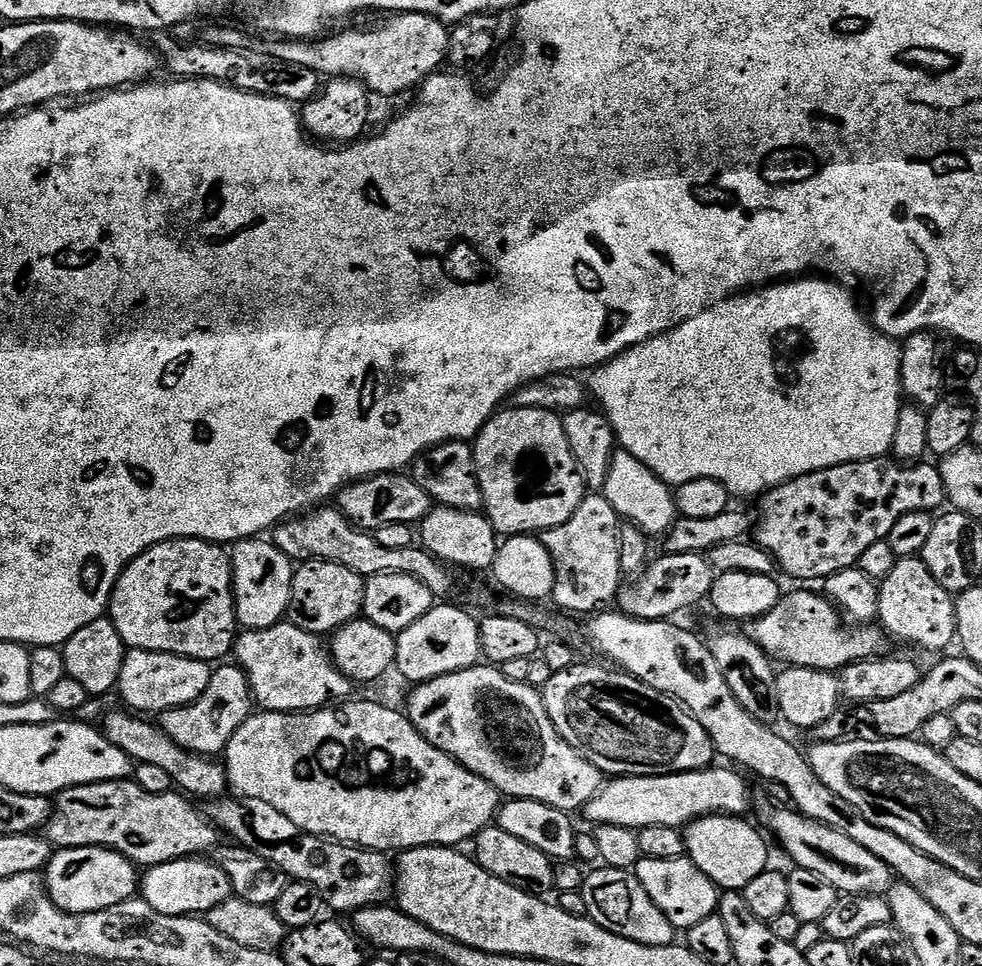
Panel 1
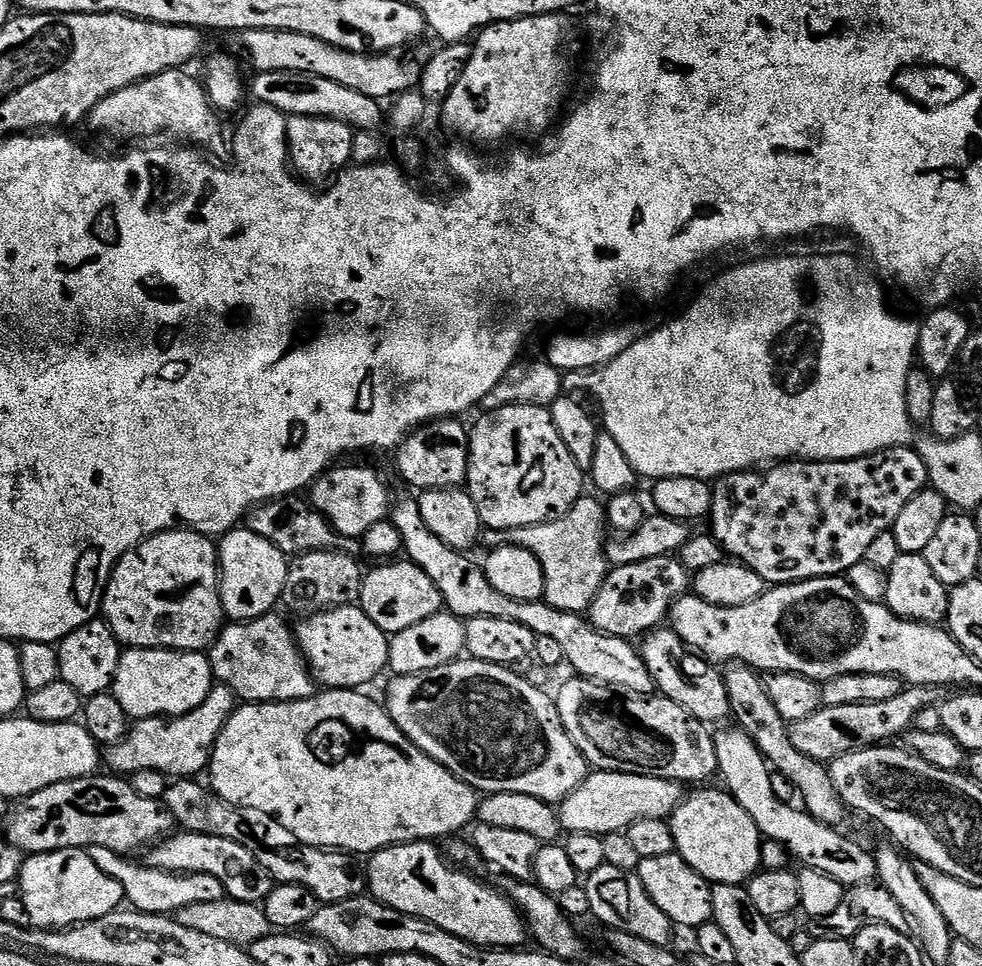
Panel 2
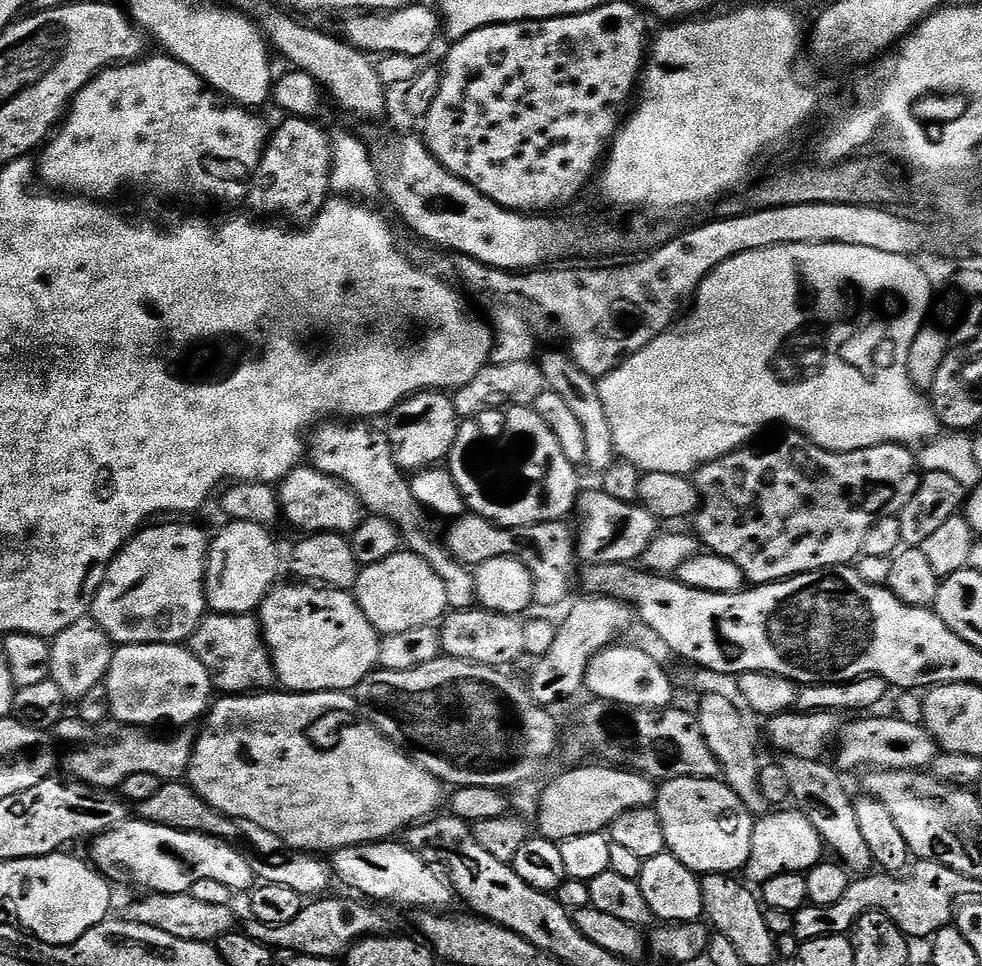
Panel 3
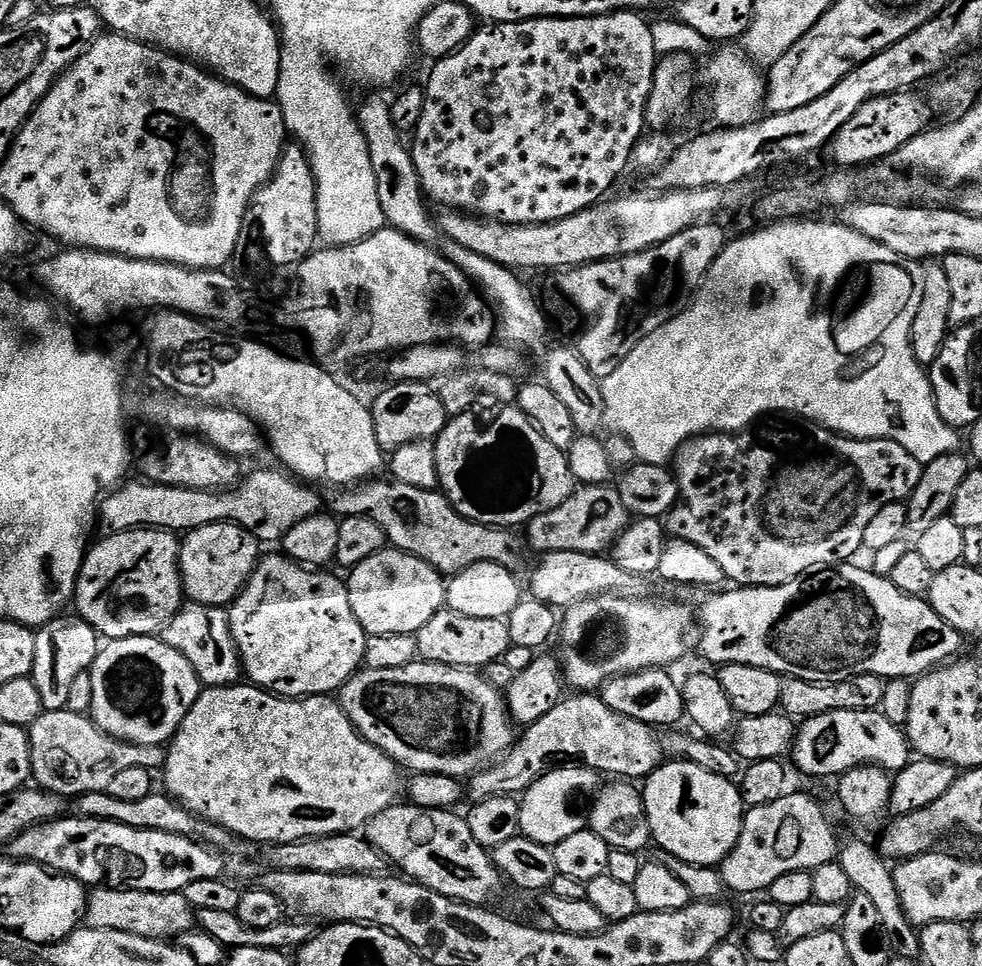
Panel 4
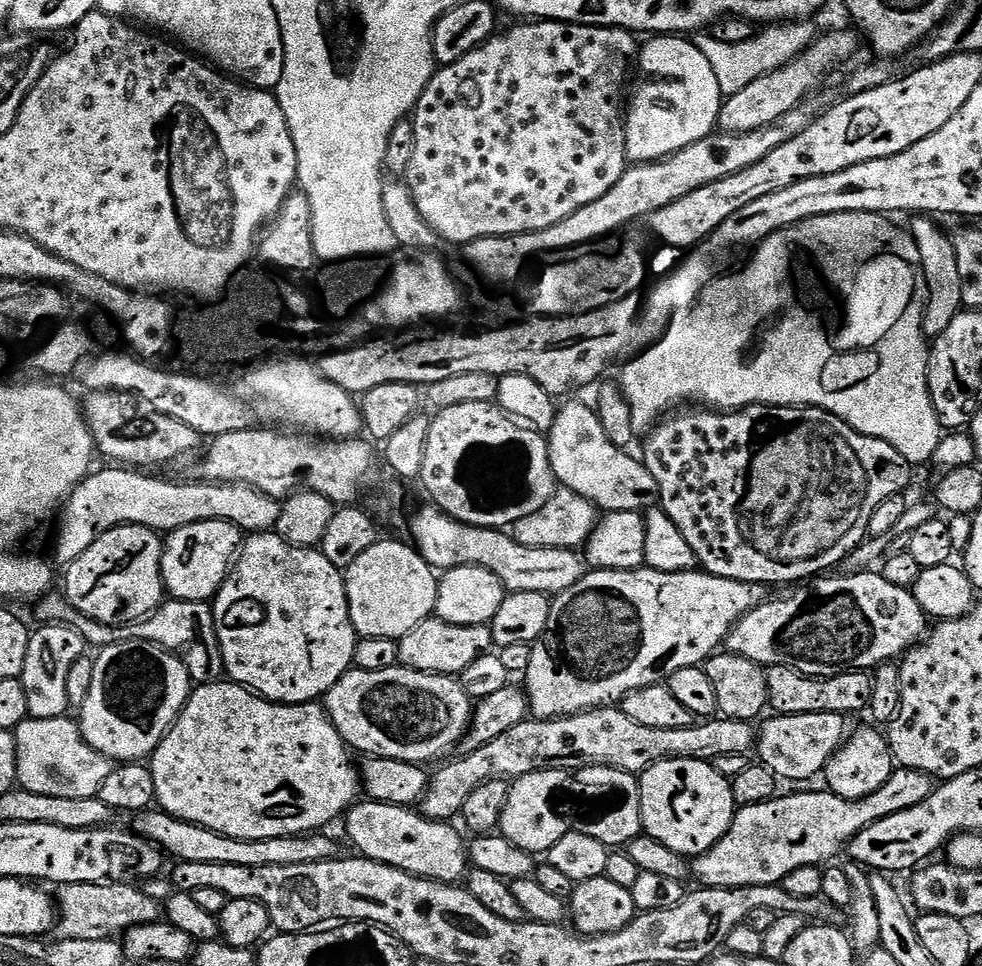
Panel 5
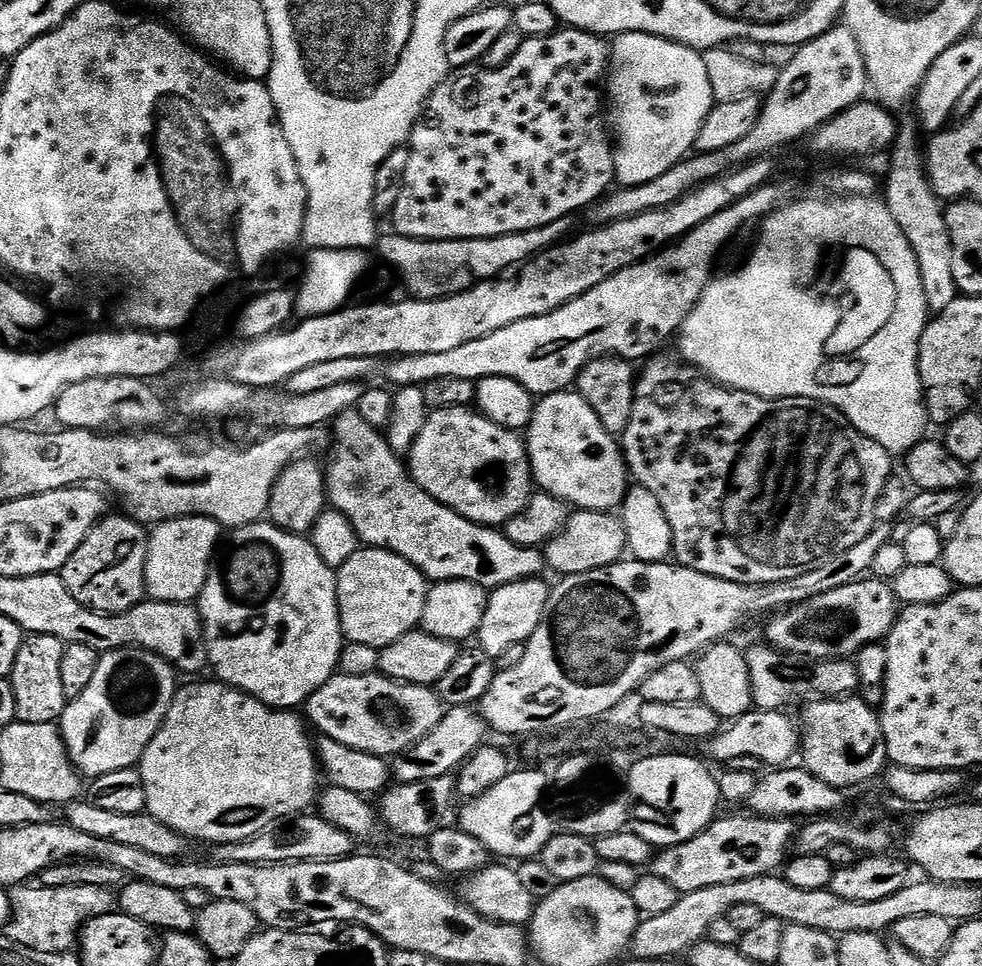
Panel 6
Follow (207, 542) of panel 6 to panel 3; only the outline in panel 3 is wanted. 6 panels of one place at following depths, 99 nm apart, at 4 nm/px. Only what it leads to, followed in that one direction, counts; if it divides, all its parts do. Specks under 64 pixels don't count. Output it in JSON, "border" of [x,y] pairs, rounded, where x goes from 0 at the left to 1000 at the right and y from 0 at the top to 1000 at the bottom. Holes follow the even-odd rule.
{"border":[[[236,538],[221,555],[215,556],[208,614],[212,617],[212,627],[217,635],[225,638],[252,638],[260,635],[268,621],[273,618],[274,613],[281,608],[283,604],[281,595],[285,592],[285,571],[273,551],[276,550],[268,542]]]}

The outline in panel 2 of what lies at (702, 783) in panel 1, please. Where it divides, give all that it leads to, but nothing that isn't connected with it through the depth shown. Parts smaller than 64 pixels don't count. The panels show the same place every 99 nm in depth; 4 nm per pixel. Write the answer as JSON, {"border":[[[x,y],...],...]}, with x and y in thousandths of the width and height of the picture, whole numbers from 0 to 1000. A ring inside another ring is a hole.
{"border":[[[603,797],[580,823],[569,829],[570,856],[578,863],[592,861],[617,866],[634,862],[647,849],[654,847],[680,849],[693,827],[695,816],[687,807]]]}

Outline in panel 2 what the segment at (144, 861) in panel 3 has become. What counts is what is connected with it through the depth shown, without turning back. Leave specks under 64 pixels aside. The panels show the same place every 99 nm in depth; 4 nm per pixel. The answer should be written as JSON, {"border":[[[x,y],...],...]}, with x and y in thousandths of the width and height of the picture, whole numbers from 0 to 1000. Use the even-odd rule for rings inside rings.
{"border":[[[186,859],[172,863],[150,879],[149,893],[153,899],[166,903],[205,903],[214,905],[226,913],[229,924],[237,932],[264,937],[275,925],[279,918],[277,906],[251,880],[251,876],[242,876],[242,872],[234,872],[230,867],[218,867],[210,863],[198,863]]]}

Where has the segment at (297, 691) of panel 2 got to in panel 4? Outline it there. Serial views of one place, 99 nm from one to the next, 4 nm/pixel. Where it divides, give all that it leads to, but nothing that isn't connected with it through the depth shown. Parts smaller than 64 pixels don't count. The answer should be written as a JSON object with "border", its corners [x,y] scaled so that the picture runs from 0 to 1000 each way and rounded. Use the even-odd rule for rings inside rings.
{"border":[[[188,624],[175,645],[167,651],[165,660],[169,669],[181,673],[193,689],[198,689],[200,700],[208,712],[233,712],[246,704],[244,674],[236,659],[236,646],[232,642],[231,628],[219,629],[209,625]]]}

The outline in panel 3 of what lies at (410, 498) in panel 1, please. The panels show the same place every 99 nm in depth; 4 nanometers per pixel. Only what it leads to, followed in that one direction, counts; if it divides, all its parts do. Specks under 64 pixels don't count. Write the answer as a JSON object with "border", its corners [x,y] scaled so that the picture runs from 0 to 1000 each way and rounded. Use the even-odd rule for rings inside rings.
{"border":[[[317,482],[300,484],[297,490],[289,494],[283,501],[283,512],[288,537],[294,538],[301,547],[307,547],[307,552],[317,553],[320,551],[345,551],[357,553],[369,537],[369,523],[366,514],[354,501],[349,501],[343,493],[332,491],[328,487]]]}

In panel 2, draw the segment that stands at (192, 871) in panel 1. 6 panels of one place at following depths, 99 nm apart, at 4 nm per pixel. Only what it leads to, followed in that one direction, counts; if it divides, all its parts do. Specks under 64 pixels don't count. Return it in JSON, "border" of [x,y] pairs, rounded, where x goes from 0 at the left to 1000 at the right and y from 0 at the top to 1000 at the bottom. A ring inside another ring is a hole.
{"border":[[[92,876],[88,880],[96,896],[100,896],[100,901],[112,905],[112,909],[122,914],[127,933],[141,944],[148,944],[154,948],[171,948],[183,943],[187,938],[201,937],[202,934],[220,934],[230,928],[226,913],[222,913],[222,909],[214,905],[166,903],[160,899],[151,898],[147,892],[133,894],[130,891],[133,889],[127,888],[116,880],[108,880],[108,876]]]}

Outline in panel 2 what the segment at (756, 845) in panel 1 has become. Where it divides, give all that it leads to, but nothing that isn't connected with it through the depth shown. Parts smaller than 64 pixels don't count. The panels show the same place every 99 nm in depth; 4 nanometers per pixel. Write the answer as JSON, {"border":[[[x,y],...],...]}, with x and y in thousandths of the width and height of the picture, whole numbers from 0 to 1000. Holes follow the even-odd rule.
{"border":[[[713,814],[702,819],[705,821],[702,824],[700,821],[684,841],[682,852],[688,873],[687,885],[692,886],[724,916],[761,916],[776,899],[774,860],[772,855],[768,855],[768,847],[752,834],[741,819],[721,815],[725,814]]]}

